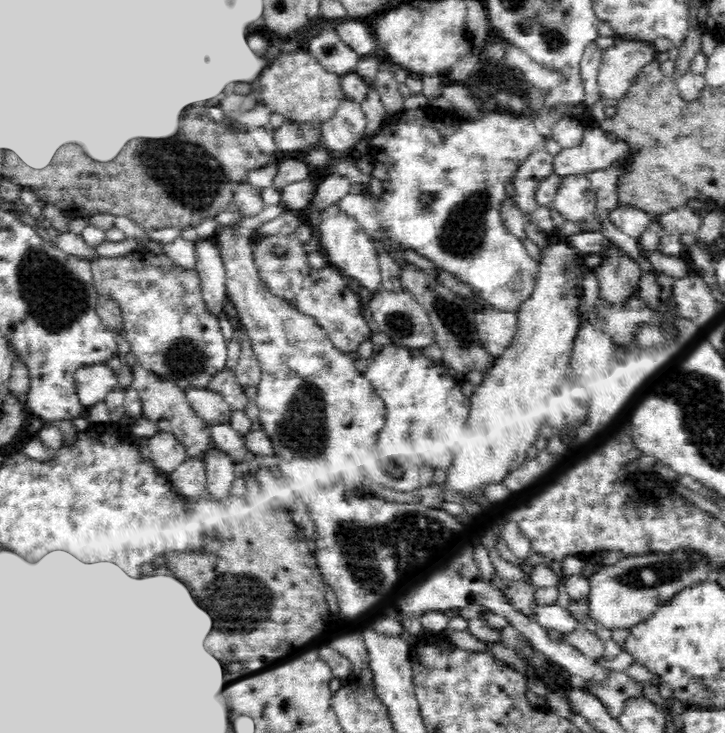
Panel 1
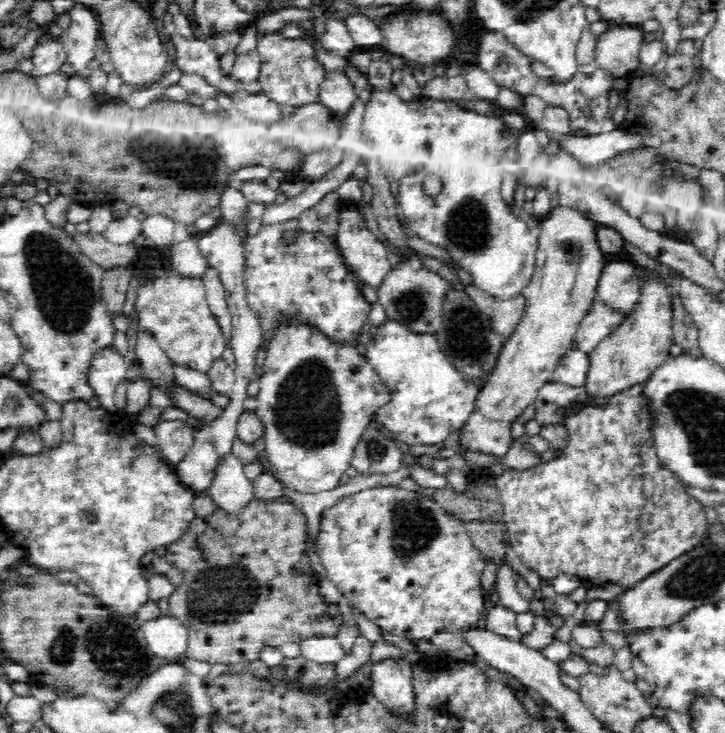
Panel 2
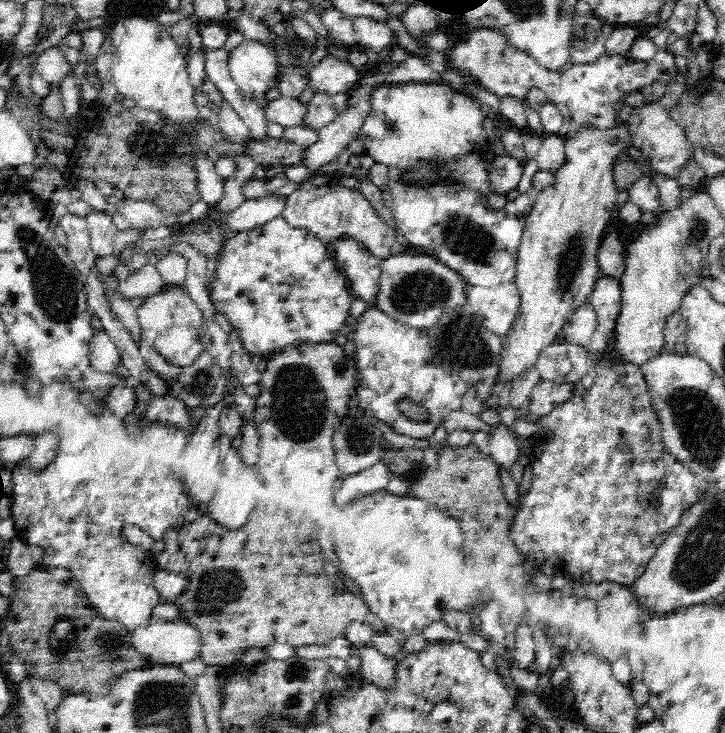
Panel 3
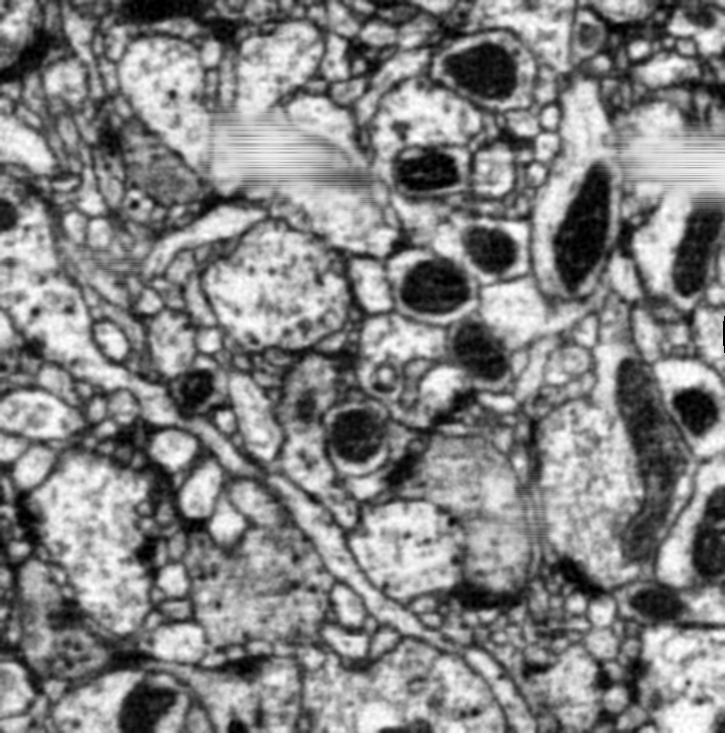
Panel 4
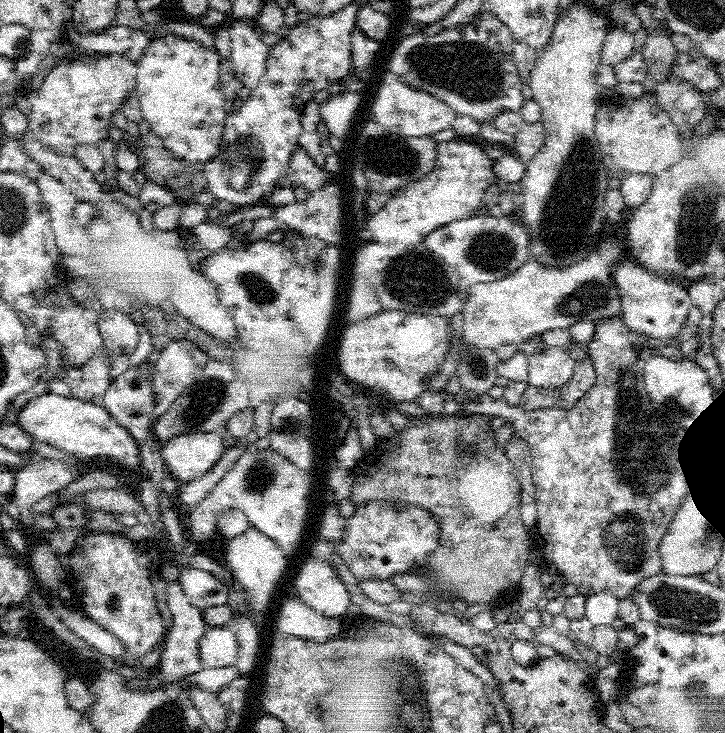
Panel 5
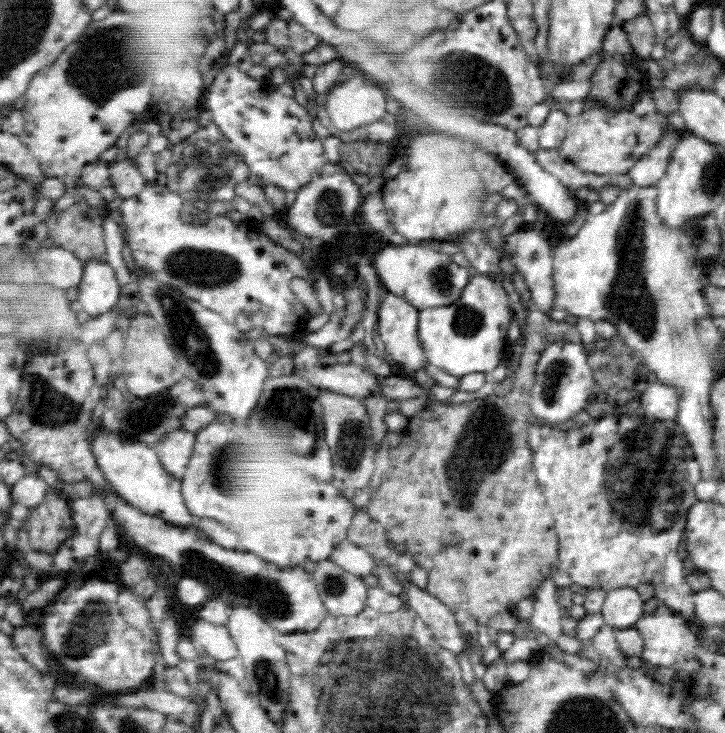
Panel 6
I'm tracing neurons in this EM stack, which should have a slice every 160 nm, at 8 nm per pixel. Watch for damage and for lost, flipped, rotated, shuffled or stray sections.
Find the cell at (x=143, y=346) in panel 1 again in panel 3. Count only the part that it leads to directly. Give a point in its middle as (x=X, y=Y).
(x=170, y=321)

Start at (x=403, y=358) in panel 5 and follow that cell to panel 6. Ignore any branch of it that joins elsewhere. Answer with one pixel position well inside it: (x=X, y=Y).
(x=465, y=337)

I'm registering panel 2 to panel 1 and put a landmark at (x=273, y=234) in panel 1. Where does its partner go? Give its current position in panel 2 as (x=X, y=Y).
(x=277, y=223)

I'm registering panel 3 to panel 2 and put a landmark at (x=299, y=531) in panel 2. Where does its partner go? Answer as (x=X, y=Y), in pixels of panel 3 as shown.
(x=300, y=530)

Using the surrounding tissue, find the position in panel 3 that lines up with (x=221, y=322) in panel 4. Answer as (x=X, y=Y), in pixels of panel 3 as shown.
(x=216, y=320)

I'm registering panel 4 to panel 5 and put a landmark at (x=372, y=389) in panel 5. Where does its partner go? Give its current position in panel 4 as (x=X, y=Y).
(x=397, y=395)

